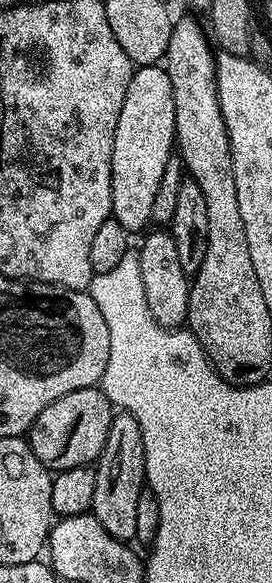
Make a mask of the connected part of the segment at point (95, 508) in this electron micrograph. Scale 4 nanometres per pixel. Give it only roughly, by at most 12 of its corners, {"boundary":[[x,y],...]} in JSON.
{"boundary":[[117,411],[94,463],[92,516],[135,537],[145,484],[138,422]]}

